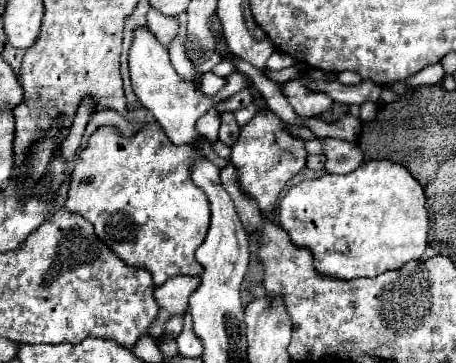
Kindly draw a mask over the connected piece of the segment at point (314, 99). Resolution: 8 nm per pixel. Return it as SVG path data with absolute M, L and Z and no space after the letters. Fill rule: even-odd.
M290 81L288 89L284 89L284 95L290 101L290 105L294 107L296 115L302 119L318 117L332 105L328 97L320 97L320 93L308 93L308 89L304 89L304 85L300 85L298 81Z

